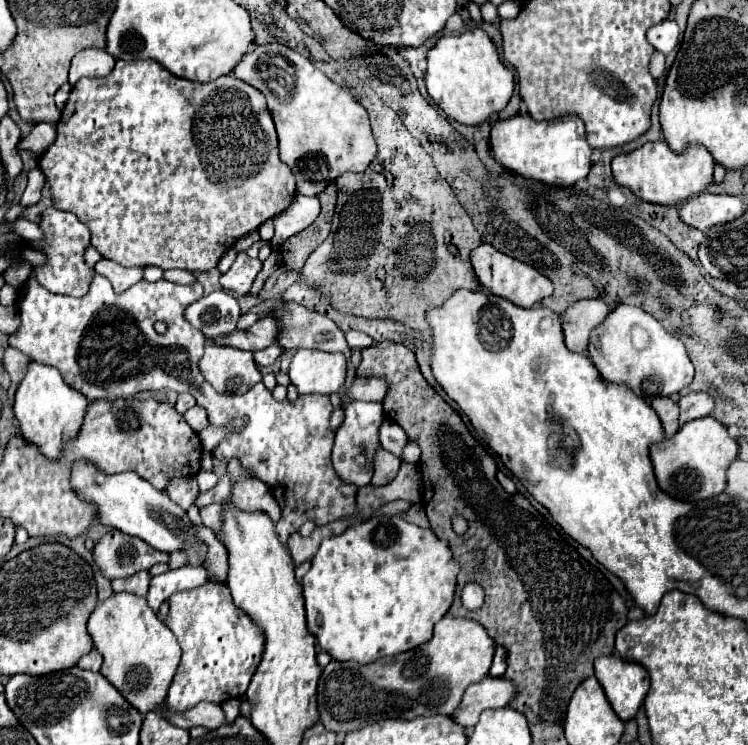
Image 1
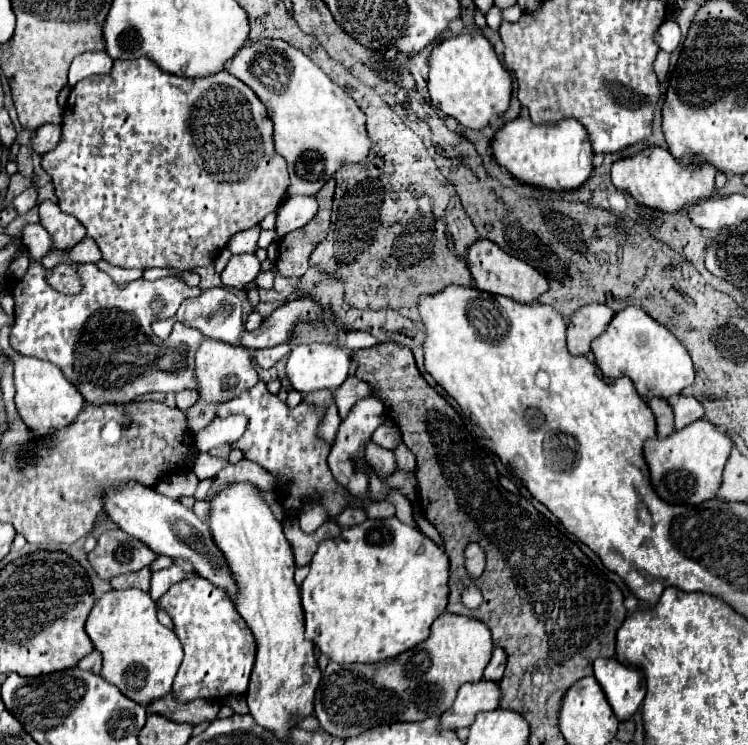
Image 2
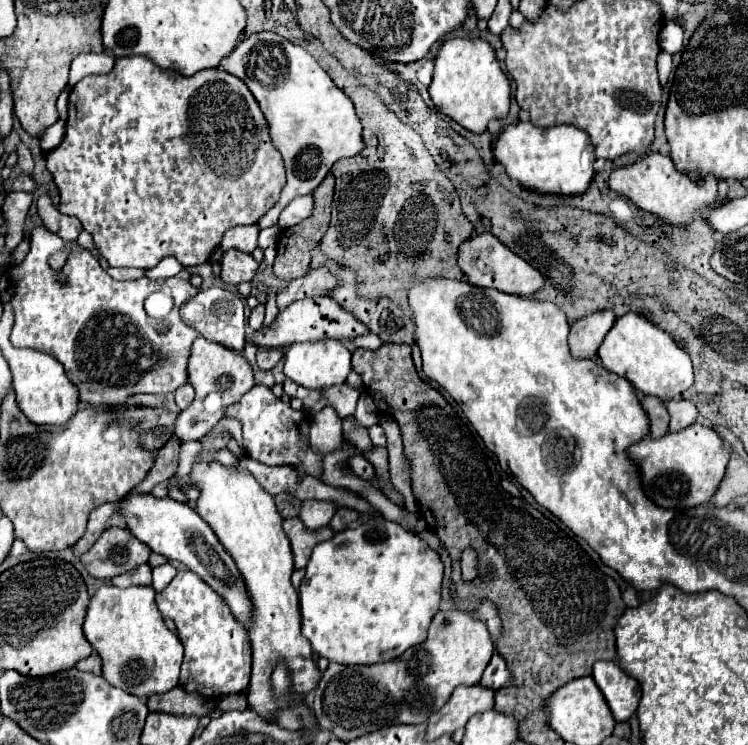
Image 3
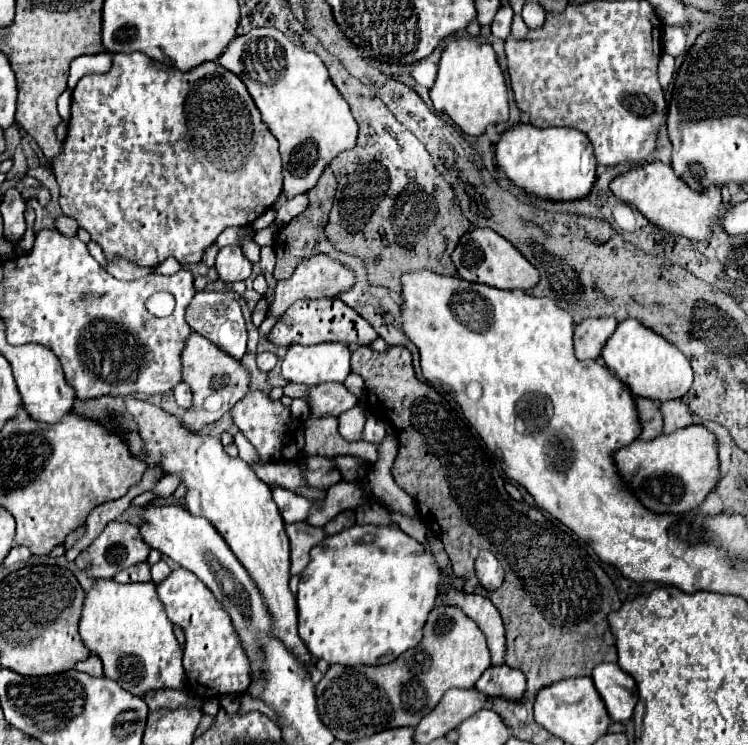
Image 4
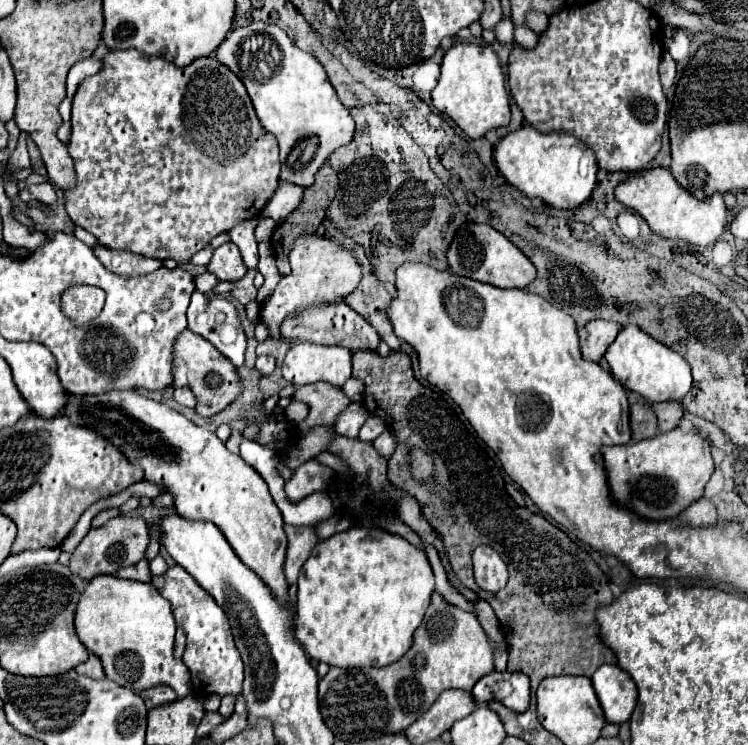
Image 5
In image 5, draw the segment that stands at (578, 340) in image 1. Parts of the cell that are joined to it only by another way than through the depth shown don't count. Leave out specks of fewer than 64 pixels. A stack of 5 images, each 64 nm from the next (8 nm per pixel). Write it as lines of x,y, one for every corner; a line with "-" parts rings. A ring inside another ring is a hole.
608,320
588,322
584,328
578,330
582,358
590,362
600,362
618,332
620,332
620,324
616,322
608,322

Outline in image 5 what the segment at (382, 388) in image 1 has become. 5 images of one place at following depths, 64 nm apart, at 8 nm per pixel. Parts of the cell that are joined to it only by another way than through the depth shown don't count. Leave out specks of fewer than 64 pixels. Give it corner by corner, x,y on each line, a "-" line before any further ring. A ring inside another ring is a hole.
328,382
300,386
300,388
296,388
294,398
302,400
310,406
310,416
297,425
301,438
312,426
334,424
336,416
342,410
346,410
350,404
350,398
342,392
342,388
336,388

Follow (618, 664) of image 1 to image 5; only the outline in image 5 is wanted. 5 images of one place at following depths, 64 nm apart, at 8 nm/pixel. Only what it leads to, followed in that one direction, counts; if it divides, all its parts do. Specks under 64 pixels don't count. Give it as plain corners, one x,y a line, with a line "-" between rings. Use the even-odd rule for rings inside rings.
602,664
592,674
592,684
606,714
606,720
612,724
626,722
636,706
638,696
634,680
618,666

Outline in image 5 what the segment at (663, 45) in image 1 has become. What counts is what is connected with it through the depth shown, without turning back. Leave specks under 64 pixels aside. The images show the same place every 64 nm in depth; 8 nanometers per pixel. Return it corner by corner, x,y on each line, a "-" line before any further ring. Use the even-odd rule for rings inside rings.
678,30
674,36
670,36
664,46
676,62
686,62
690,58
690,34
684,30

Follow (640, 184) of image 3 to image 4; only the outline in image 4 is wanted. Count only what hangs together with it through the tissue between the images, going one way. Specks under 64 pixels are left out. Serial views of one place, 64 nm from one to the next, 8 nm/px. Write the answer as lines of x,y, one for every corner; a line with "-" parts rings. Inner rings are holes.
660,160
646,162
616,176
610,182
610,190
618,200
636,206
636,210
642,212
652,224
660,226
666,232
686,236
690,240
710,238
712,234
710,226
718,222
722,210
722,198
718,186
710,186
704,192
694,192
692,188
688,188
684,180
680,180
680,176
674,174
670,164
664,164

